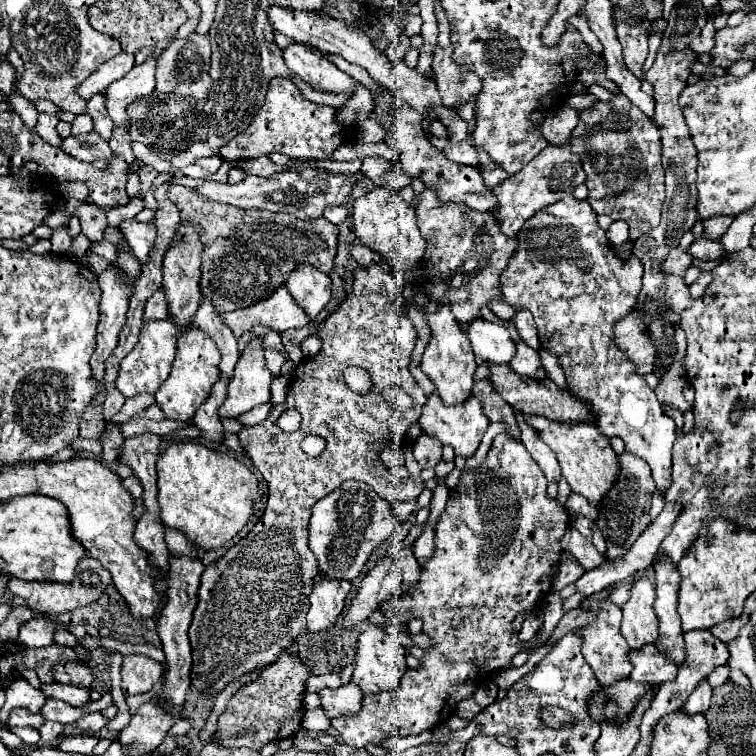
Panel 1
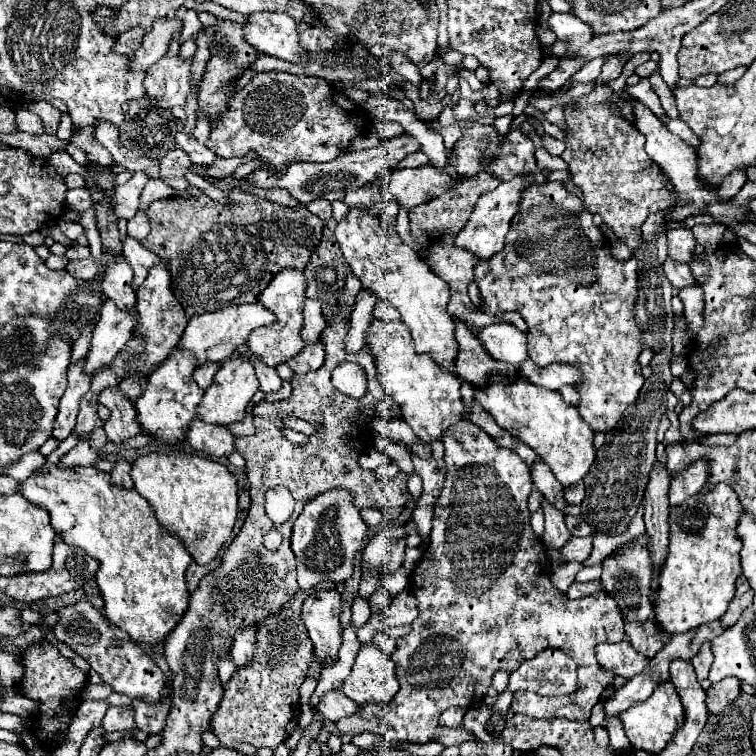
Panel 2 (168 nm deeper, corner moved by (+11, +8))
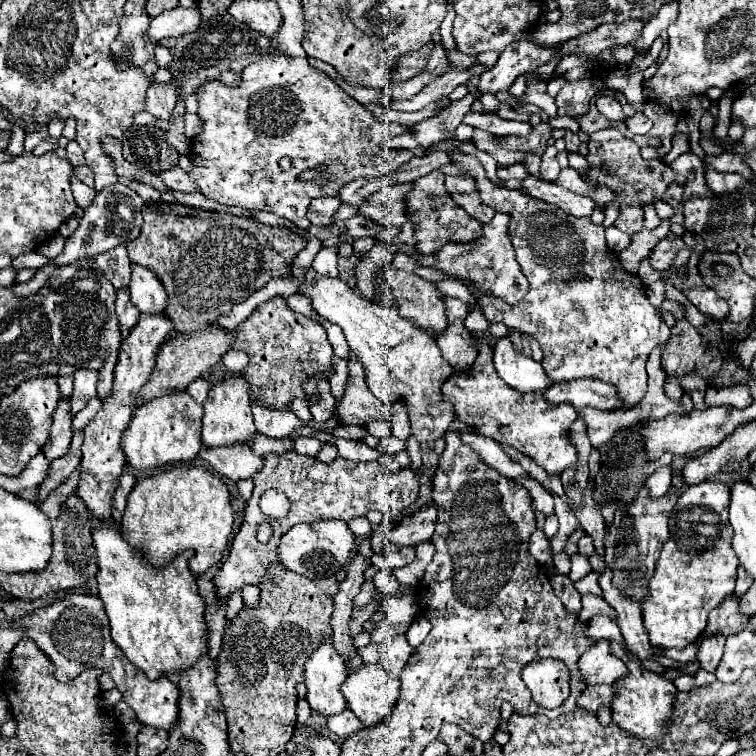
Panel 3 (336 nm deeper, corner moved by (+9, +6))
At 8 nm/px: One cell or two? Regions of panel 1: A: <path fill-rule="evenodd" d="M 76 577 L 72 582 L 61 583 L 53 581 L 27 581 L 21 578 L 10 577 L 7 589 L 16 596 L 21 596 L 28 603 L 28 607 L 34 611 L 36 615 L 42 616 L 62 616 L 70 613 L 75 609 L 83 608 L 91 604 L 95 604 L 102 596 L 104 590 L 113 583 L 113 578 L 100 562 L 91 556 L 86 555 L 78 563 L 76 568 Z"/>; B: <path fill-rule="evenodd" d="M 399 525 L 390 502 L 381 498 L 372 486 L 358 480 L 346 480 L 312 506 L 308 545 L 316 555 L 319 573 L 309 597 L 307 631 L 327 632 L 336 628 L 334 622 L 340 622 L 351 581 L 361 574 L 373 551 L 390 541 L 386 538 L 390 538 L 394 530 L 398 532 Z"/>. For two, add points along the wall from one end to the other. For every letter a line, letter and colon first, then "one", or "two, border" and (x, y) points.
A: one
B: two, border (319, 573), (321, 572), (327, 577), (348, 579), (350, 581)

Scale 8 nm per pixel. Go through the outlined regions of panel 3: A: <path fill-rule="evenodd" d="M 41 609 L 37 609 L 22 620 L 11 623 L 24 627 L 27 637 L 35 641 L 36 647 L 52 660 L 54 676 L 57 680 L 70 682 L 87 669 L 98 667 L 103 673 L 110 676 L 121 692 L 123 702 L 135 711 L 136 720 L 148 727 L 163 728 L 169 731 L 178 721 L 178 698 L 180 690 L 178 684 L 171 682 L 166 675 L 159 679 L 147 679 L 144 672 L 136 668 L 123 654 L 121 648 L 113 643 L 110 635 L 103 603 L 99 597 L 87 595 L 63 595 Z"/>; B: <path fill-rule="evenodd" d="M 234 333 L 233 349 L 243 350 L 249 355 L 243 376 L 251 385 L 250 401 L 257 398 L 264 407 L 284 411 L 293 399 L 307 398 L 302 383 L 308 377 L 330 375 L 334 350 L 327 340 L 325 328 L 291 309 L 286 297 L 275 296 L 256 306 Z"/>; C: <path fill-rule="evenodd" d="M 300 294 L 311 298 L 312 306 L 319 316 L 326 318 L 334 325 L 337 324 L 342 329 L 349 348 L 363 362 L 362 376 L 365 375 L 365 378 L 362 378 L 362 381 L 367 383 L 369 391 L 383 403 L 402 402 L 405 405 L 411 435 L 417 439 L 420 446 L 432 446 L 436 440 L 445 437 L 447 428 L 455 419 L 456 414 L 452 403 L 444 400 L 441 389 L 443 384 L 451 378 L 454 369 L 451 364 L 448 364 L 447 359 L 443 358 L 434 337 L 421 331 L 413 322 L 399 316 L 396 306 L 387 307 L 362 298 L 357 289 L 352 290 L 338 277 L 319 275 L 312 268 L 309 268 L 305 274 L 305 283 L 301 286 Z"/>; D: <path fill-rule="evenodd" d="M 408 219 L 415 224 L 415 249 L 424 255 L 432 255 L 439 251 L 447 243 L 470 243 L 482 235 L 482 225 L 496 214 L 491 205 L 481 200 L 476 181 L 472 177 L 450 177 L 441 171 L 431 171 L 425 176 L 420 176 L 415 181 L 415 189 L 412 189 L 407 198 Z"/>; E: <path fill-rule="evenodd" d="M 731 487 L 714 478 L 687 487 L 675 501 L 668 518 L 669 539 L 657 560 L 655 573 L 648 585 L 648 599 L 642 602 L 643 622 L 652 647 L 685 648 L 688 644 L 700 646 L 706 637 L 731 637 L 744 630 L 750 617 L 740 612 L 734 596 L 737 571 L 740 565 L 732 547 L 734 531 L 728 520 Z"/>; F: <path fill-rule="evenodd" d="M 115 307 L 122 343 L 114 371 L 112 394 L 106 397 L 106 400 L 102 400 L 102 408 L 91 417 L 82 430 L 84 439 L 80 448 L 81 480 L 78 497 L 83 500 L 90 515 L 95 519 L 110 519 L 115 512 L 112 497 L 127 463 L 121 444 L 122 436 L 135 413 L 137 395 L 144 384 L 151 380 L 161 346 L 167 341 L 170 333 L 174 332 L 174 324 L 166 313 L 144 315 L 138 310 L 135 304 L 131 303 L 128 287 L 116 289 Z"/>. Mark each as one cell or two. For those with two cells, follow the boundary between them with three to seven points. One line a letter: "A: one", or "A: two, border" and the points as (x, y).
A: one
B: one
C: one
D: two, border (446, 176), (443, 183), (446, 193), (466, 213), (482, 224)
E: two, border (733, 595), (731, 594), (725, 598), (708, 614), (705, 626), (694, 643)
F: two, border (141, 312), (134, 326), (122, 339)

